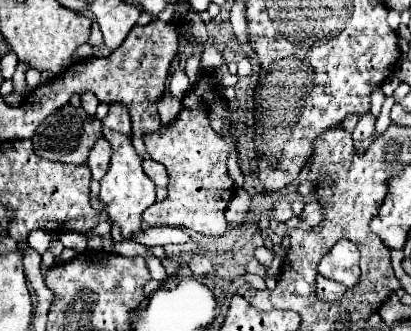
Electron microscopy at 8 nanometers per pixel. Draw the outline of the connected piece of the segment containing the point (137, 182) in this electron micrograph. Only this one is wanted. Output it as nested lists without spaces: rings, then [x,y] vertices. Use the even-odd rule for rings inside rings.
[[[104,127],[104,139],[112,145],[112,157],[106,175],[100,179],[100,199],[106,203],[106,213],[112,223],[118,223],[124,237],[132,237],[142,231],[142,211],[156,201],[156,187],[142,171],[142,157],[134,151],[130,139],[114,129]]]

